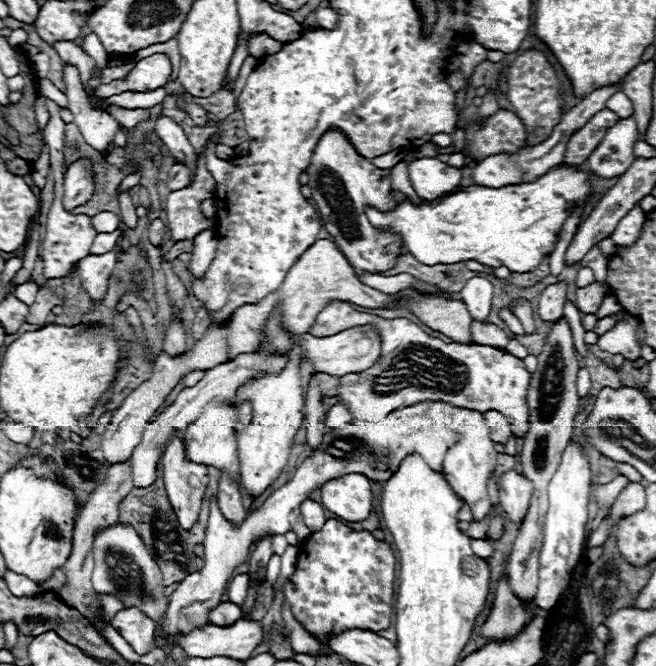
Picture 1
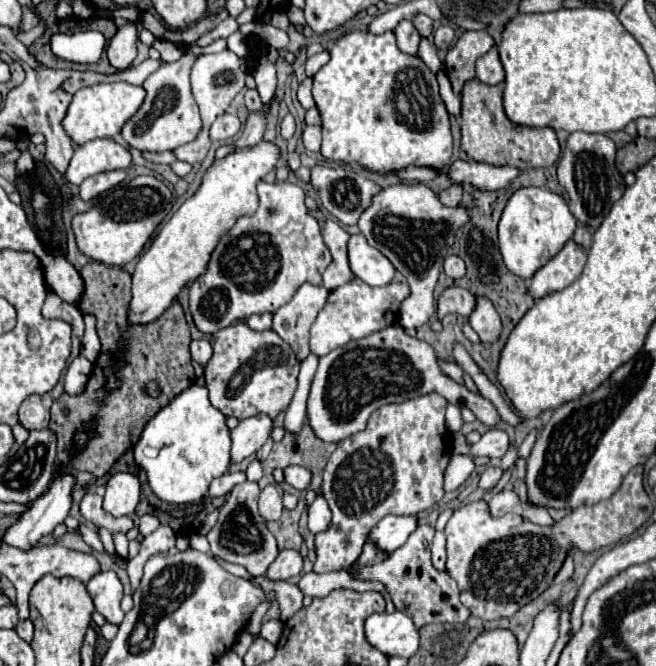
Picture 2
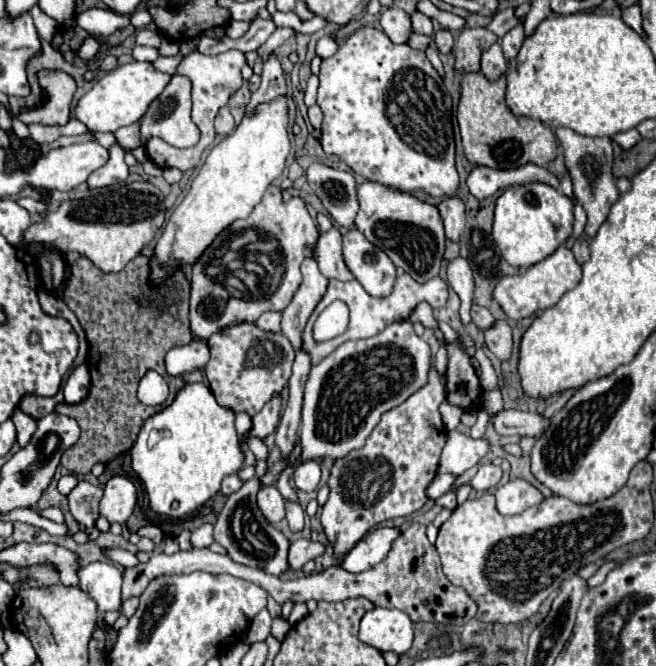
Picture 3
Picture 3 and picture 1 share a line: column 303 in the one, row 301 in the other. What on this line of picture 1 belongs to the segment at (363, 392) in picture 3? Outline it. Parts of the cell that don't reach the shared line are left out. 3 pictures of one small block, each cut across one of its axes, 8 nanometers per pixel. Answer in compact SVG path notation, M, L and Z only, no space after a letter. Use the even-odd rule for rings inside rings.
M412 290L408 292L412 294L412 298L404 302L404 308L414 312L424 324L450 336L452 340L472 342L470 328L468 328L472 322L472 316L462 300L420 296L420 294L414 294Z

